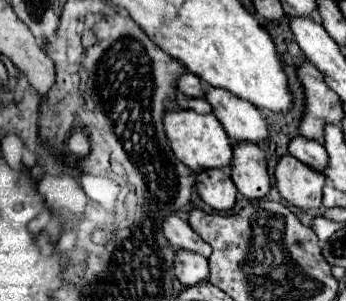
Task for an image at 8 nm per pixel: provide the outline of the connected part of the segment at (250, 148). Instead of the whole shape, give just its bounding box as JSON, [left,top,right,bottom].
[229,141,269,199]

